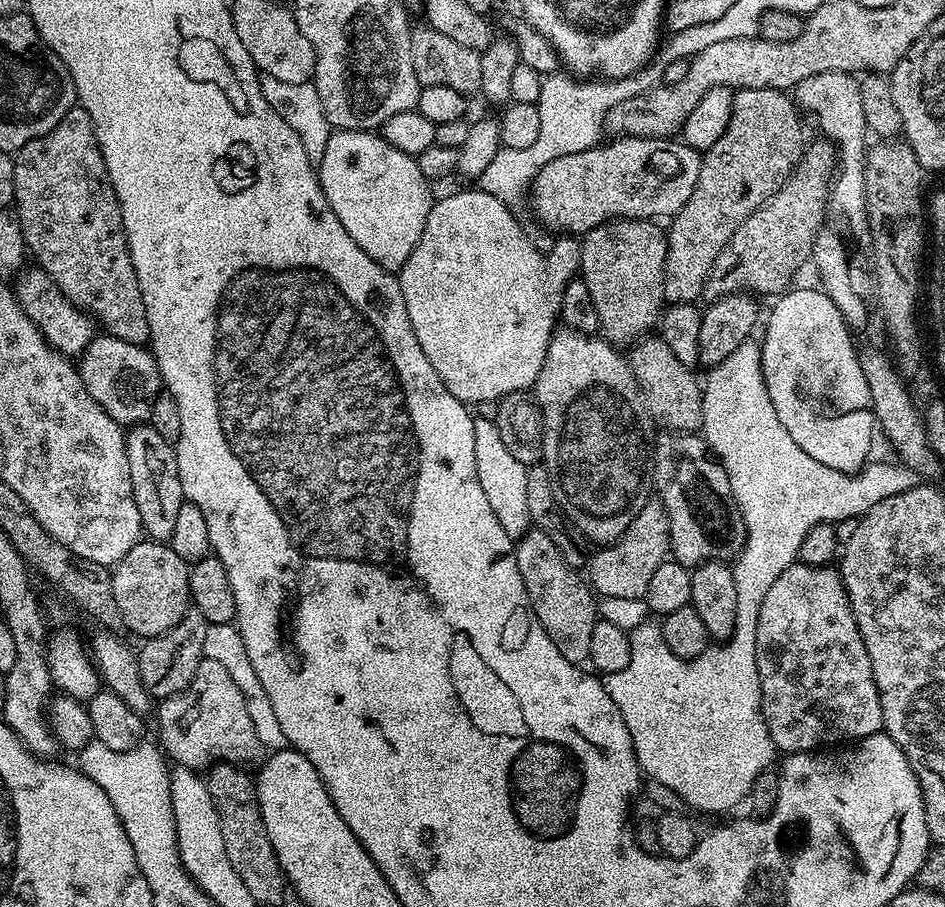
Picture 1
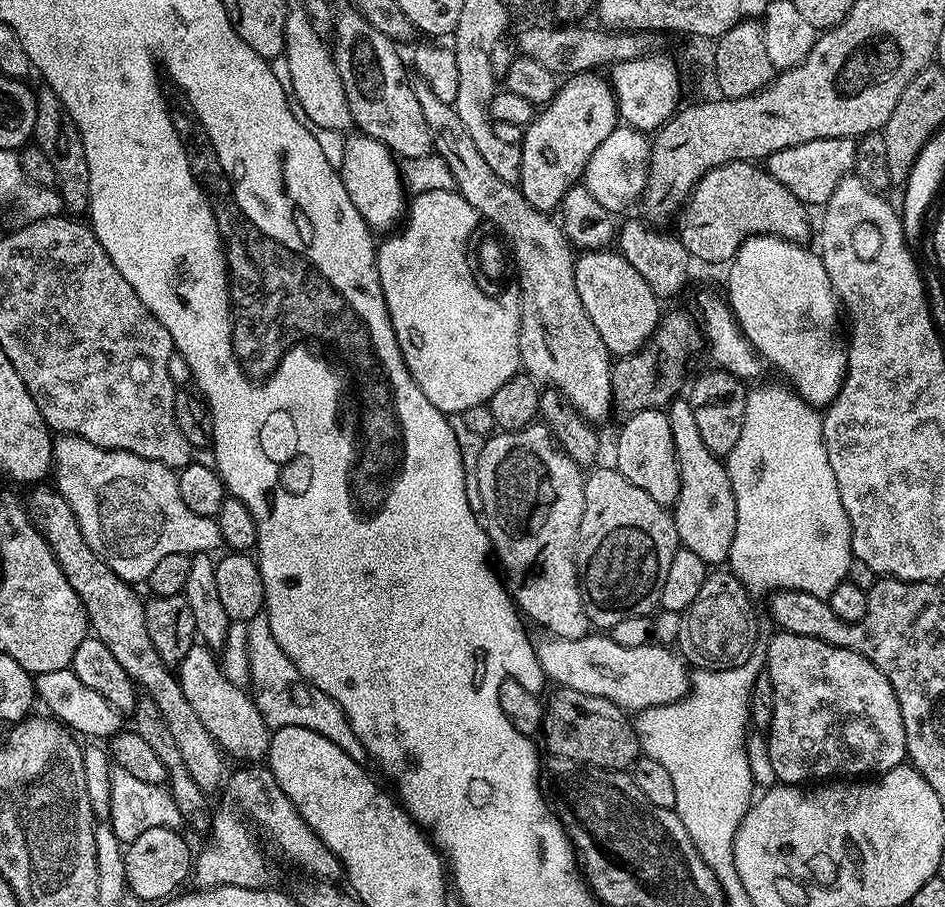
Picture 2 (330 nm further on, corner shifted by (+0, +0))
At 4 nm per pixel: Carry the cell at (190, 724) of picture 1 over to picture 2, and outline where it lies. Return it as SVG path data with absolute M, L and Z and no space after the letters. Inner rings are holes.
M203 643L192 645L186 658L182 658L178 665L182 694L186 694L190 706L194 706L198 718L202 718L202 726L210 730L210 734L229 757L237 756L240 762L263 761L268 755L268 723L262 718L255 699L245 689L244 693L234 681L228 680L216 656L217 653Z

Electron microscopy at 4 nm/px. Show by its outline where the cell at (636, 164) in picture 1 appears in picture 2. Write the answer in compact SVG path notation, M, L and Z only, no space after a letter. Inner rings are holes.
M851 136L802 142L802 146L790 146L770 154L766 161L766 171L778 178L778 182L782 182L782 186L786 186L786 190L806 206L823 206L830 194L834 194L838 182L842 182L855 167L856 140Z

